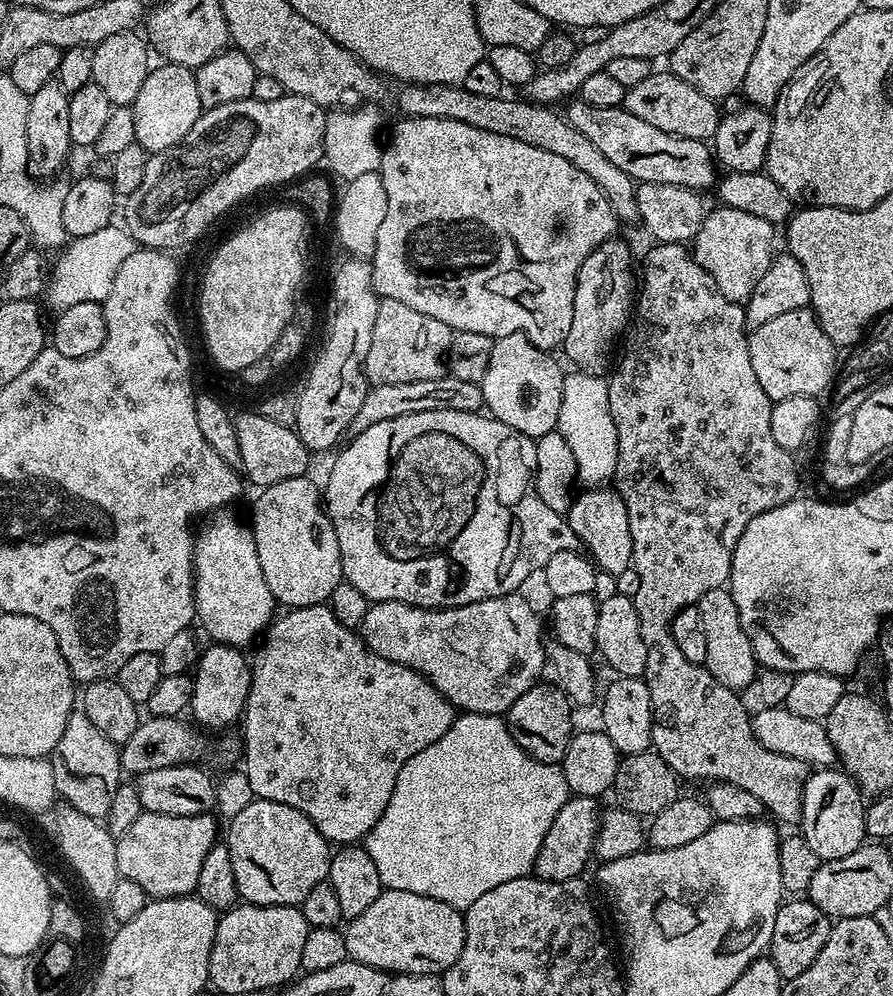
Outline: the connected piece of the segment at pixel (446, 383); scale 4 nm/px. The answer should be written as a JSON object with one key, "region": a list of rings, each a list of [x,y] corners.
{"region":[[[447,374],[438,378],[426,378],[422,382],[386,382],[369,387],[366,398],[362,398],[362,406],[358,406],[358,414],[350,422],[347,430],[349,437],[365,432],[378,422],[386,422],[390,418],[402,418],[406,414],[422,414],[426,410],[458,410],[459,412],[480,412],[476,405],[476,391],[480,388],[474,382],[462,382]]]}

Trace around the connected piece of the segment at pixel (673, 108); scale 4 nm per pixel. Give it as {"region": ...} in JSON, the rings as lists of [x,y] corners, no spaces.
{"region":[[[670,70],[653,71],[652,75],[638,82],[638,86],[627,89],[624,93],[622,107],[634,118],[642,118],[642,122],[650,122],[650,126],[658,126],[658,130],[666,130],[666,134],[674,134],[678,138],[694,138],[705,142],[715,137],[722,115],[717,101],[706,98],[702,90],[694,90],[690,82],[682,82]]]}

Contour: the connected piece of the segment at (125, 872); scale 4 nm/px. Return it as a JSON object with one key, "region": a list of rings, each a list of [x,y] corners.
{"region":[[[145,812],[138,822],[118,837],[116,853],[121,876],[130,878],[146,890],[149,898],[165,900],[175,896],[191,896],[196,891],[202,861],[218,842],[215,815],[203,812],[193,816],[171,816]]]}

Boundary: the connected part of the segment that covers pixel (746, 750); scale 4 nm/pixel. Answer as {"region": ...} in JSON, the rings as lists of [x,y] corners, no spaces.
{"region":[[[661,244],[648,252],[644,260],[644,285],[638,288],[638,295],[634,300],[634,315],[630,320],[630,327],[623,341],[624,357],[615,361],[608,381],[608,397],[610,398],[610,418],[614,418],[614,426],[618,434],[618,462],[614,477],[615,491],[620,493],[622,502],[626,506],[626,518],[630,518],[630,538],[632,539],[632,569],[638,574],[638,594],[632,597],[634,606],[638,610],[638,626],[642,630],[642,642],[646,642],[646,670],[643,679],[650,690],[652,703],[652,748],[664,759],[666,766],[670,766],[677,777],[688,780],[704,780],[703,782],[734,782],[734,786],[742,786],[758,802],[762,802],[765,813],[769,817],[777,816],[784,824],[799,825],[802,814],[803,788],[806,786],[810,773],[810,766],[798,758],[786,758],[786,754],[774,754],[774,750],[766,750],[762,742],[752,729],[750,708],[740,701],[741,693],[735,688],[722,686],[703,664],[695,664],[687,660],[678,650],[678,642],[672,637],[672,623],[676,615],[683,608],[699,605],[702,594],[706,590],[725,587],[732,574],[732,551],[738,546],[738,538],[742,538],[742,530],[750,526],[758,514],[766,514],[766,510],[774,510],[786,502],[797,499],[800,488],[800,476],[796,473],[796,459],[778,442],[774,442],[774,434],[770,434],[770,414],[773,400],[768,397],[766,390],[762,390],[758,377],[754,375],[754,366],[750,366],[750,346],[748,345],[749,329],[744,322],[743,307],[737,301],[726,298],[722,290],[702,270],[696,257],[683,244]]]}

